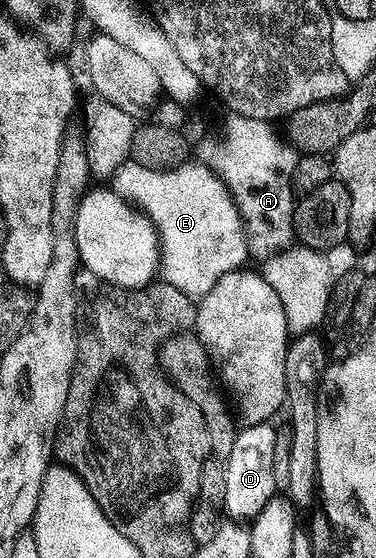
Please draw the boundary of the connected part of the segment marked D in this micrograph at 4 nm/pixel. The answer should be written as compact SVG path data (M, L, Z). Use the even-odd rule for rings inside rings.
M272 423L263 425L244 425L239 430L234 439L234 447L230 451L230 455L223 462L224 479L222 482L222 490L224 489L224 501L222 497L222 509L229 513L229 518L253 519L257 517L262 509L266 507L266 503L271 497L277 496L278 478L274 475L274 443L276 442L277 426Z

